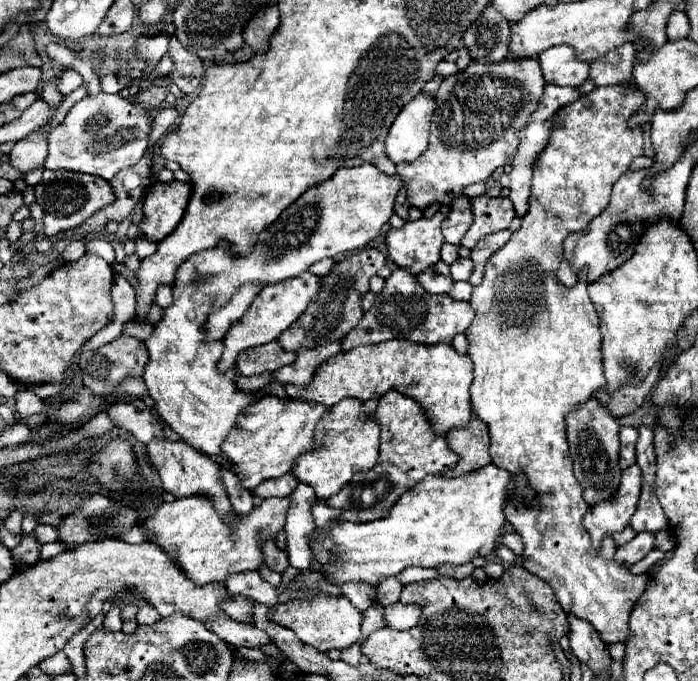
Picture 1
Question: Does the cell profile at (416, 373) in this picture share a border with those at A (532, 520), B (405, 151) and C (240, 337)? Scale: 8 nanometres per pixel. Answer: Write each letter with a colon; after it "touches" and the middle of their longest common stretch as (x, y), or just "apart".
A: touches (469, 396)
B: apart
C: apart

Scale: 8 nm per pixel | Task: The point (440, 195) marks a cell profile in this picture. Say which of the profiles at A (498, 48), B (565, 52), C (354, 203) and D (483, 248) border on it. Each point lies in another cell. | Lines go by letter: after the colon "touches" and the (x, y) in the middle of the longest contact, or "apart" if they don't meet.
A: touches (491, 63)
B: touches (541, 71)
C: touches (402, 179)
D: apart

